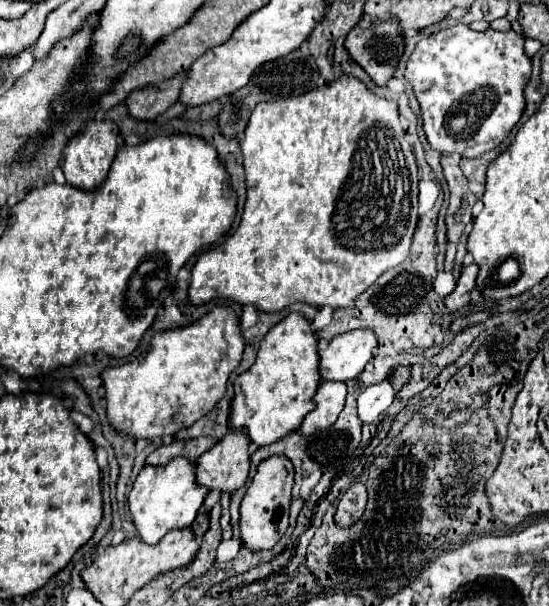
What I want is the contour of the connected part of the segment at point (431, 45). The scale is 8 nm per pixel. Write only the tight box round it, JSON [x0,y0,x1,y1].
[403,25,531,159]

